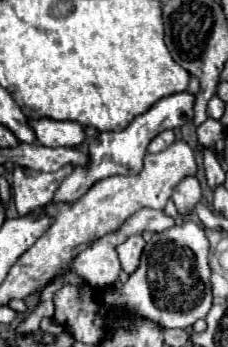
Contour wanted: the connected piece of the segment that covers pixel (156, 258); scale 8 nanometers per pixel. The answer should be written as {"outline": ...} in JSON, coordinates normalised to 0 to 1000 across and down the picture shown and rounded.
{"outline":[[[807,634],[789,651],[754,651],[719,669],[667,674],[640,697],[605,772],[570,790],[561,813],[500,813],[447,836],[447,870],[482,893],[509,899],[570,899],[588,911],[632,911],[693,928],[719,945],[825,945],[868,916],[904,916],[912,893],[930,888],[930,824],[921,824],[921,761],[912,761],[921,703],[886,651],[851,646],[842,634]]]}

